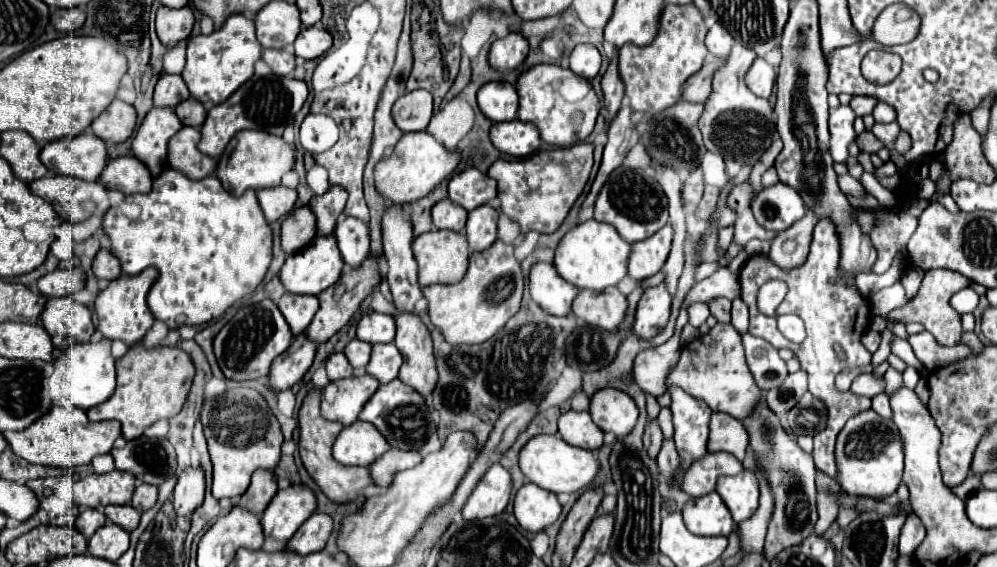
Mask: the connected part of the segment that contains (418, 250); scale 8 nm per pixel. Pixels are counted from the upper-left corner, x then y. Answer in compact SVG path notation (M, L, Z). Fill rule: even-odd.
M428 231L428 233L422 233L420 237L414 239L412 249L414 249L414 257L420 267L420 271L418 271L420 287L428 287L434 283L458 283L468 269L470 249L468 249L468 241L466 241L464 233Z

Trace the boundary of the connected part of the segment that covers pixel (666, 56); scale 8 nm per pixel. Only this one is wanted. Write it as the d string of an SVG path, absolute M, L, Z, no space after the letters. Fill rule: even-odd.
M666 5L658 35L656 39L646 47L636 45L622 45L620 49L620 75L626 85L626 97L630 99L630 107L634 111L642 113L660 113L662 109L668 109L670 105L680 101L682 85L684 81L700 71L702 61L706 57L704 37L706 37L706 25L696 9L696 5Z

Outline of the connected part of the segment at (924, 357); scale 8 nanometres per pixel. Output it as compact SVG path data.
M922 331L920 335L910 335L910 345L916 353L916 357L924 363L924 367L932 373L934 369L940 369L942 365L954 363L970 355L970 348L966 345L956 345L956 347L942 347L936 343L936 339L928 333Z

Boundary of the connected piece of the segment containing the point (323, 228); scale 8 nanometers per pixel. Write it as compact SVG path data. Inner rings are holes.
M332 185L324 195L316 195L310 201L310 209L318 219L318 235L328 235L334 231L340 213L344 211L348 193L340 185Z

